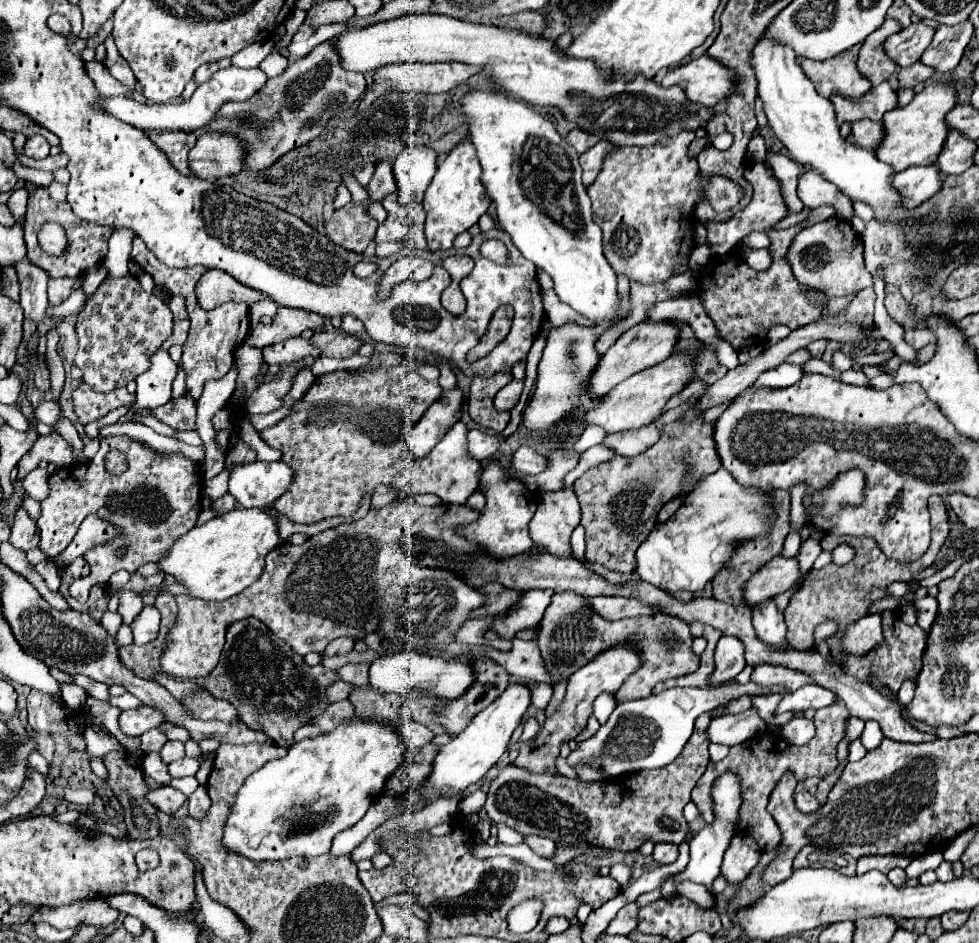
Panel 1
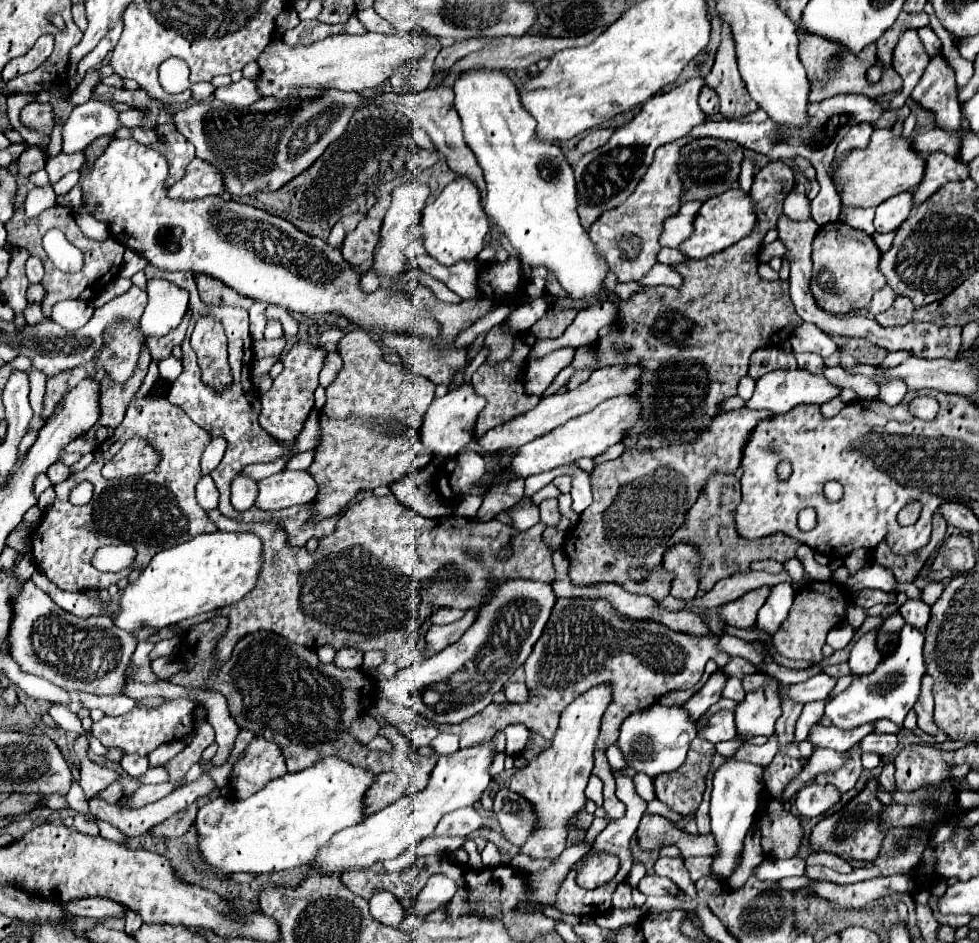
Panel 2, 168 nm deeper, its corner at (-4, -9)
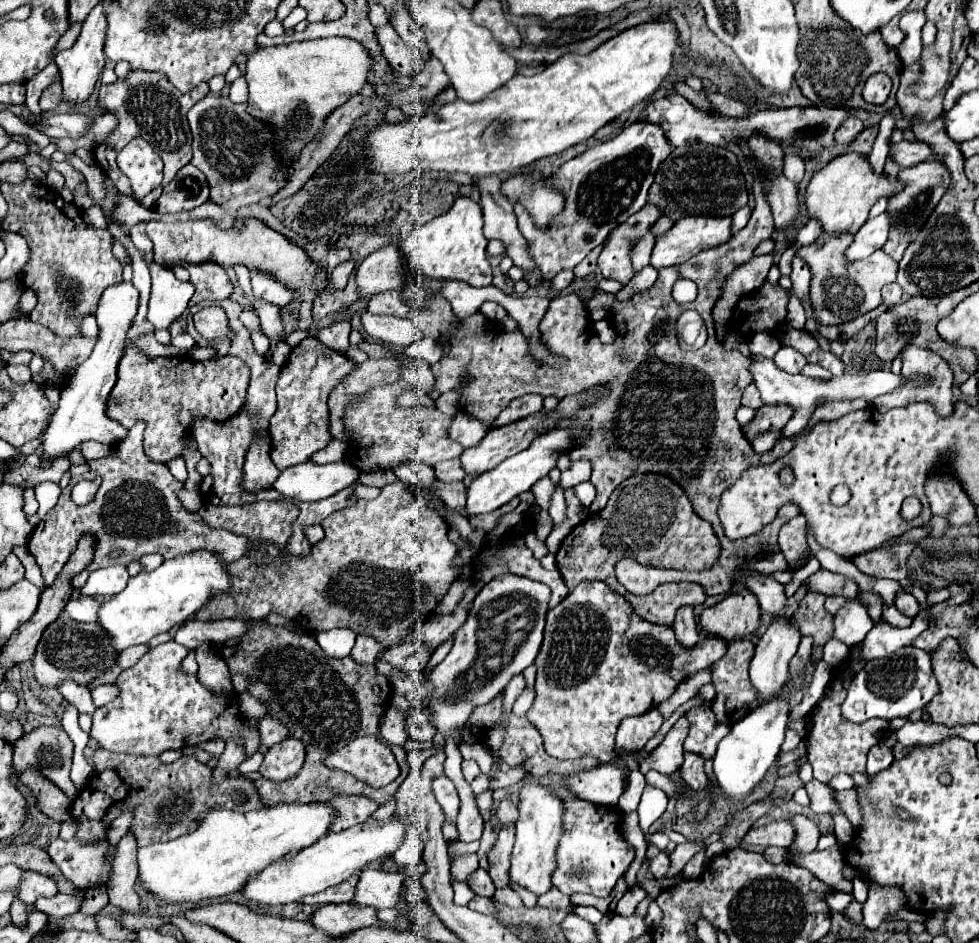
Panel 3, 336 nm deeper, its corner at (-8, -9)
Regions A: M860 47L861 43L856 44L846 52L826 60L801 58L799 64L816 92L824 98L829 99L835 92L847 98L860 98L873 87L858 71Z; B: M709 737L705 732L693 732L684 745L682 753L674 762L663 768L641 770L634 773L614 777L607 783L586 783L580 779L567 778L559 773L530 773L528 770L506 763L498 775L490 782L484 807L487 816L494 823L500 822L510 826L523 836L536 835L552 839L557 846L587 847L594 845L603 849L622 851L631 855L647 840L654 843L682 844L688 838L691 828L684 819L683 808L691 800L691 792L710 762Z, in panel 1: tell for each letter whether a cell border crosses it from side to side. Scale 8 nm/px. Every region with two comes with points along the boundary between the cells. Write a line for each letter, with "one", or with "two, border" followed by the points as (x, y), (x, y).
A: one
B: one

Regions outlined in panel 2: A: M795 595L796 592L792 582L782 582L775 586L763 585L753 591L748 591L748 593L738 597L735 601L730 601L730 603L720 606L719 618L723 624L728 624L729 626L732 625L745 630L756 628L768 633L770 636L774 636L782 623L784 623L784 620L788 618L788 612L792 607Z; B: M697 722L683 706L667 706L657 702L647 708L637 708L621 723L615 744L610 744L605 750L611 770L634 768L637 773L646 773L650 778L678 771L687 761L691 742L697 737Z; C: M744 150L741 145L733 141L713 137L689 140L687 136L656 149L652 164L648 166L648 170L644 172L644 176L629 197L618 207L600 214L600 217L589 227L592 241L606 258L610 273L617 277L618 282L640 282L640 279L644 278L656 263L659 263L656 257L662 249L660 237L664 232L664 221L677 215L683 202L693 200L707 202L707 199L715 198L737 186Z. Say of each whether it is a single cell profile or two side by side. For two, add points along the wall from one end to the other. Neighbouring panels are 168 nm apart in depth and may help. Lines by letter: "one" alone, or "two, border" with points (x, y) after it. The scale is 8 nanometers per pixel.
A: two, border (772, 586), (767, 598), (757, 611), (755, 627)
B: two, border (616, 744), (624, 756), (629, 768)
C: two, border (689, 140), (681, 149), (678, 161), (679, 177), (685, 188), (682, 196), (683, 201)

